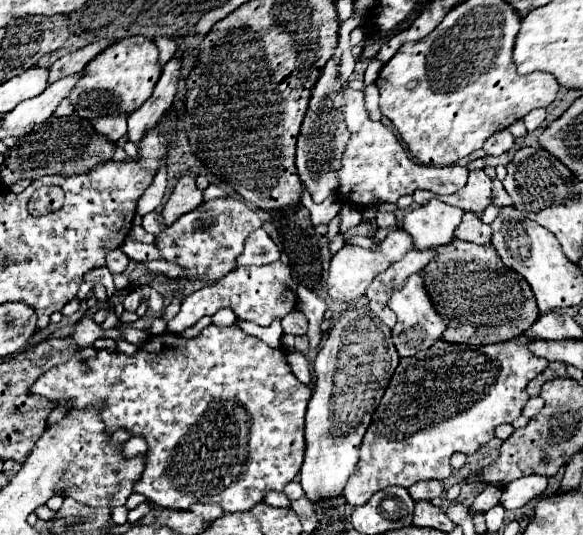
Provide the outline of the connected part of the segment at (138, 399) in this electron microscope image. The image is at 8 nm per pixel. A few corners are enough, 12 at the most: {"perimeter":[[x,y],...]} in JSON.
{"perimeter":[[237,325],[49,369],[31,393],[145,435],[135,491],[249,511],[311,387]]}

